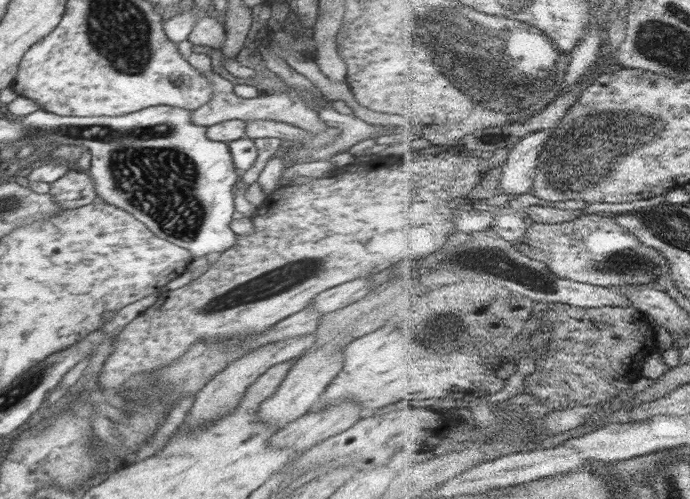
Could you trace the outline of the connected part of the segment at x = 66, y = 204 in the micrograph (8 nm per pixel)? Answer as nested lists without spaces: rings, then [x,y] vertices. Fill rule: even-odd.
[[[69,170],[50,185],[49,193],[62,209],[78,208],[96,201],[95,184],[88,172]]]

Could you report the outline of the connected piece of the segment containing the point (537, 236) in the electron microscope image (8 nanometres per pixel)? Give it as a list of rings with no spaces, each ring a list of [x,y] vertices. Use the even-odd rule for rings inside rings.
[[[586,212],[572,221],[534,222],[516,245],[530,258],[548,264],[562,278],[601,287],[665,282],[671,272],[668,257],[661,250],[648,246],[610,214]]]

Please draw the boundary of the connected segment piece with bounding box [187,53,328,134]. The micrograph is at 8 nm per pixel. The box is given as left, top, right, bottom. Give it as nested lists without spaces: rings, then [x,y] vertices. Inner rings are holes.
[[[192,53],[188,56],[187,61],[192,64],[198,72],[210,81],[212,85],[213,95],[211,99],[195,111],[191,111],[191,121],[194,124],[209,127],[220,122],[230,120],[275,120],[276,122],[285,122],[308,131],[311,134],[316,134],[326,130],[328,125],[318,117],[318,110],[310,108],[306,105],[302,93],[296,91],[286,91],[274,94],[259,94],[249,98],[242,98],[233,92],[233,85],[218,74],[215,74],[210,67],[210,56],[206,53]]]

